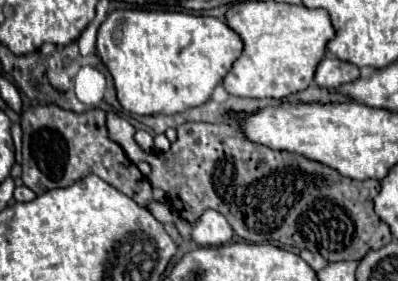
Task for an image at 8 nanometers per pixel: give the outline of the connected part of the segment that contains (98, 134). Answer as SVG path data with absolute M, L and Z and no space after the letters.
M56 104L46 106L52 108L32 106L22 114L22 182L36 194L44 194L54 188L68 188L88 174L96 174L122 194L130 196L142 208L148 208L148 202L154 198L152 186L148 178L136 168L136 164L130 162L122 146L110 140L106 112L92 108L88 112L76 114L56 108Z

